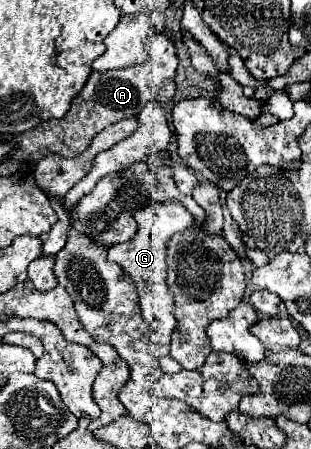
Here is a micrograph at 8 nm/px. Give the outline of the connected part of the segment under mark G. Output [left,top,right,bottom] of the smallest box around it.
[107,202,193,336]

